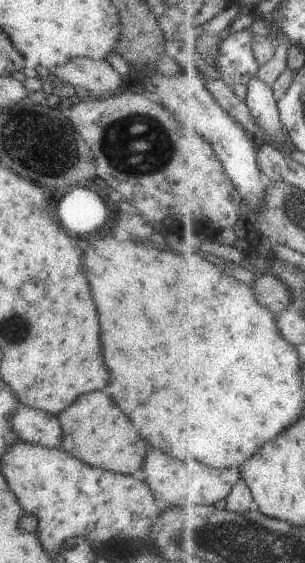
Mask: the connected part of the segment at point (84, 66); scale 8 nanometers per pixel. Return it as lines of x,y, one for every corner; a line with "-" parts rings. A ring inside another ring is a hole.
77,57
48,70
63,82
87,88
95,98
117,93
123,82
119,72
105,59

